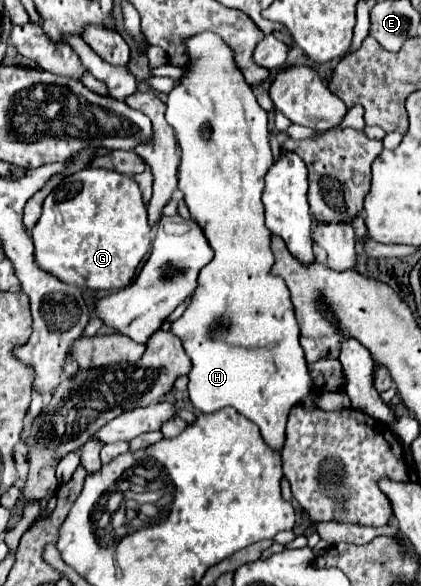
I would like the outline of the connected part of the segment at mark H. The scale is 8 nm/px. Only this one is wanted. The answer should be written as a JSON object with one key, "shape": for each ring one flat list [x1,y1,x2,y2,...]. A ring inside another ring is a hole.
{"shape":[[204,31,204,35,188,39,186,47,192,59,184,67,186,73,180,79,180,85,168,95,166,121,174,129,182,149,178,189,184,193,184,203,192,219,202,227,214,257,202,267,190,305,180,318,171,323,170,331,181,339,184,351,192,361,192,369,188,373,188,395,192,405,202,413,234,407,240,415,258,425,262,439,272,445,272,449,282,449,288,411,296,403,310,397,316,405,324,405,324,409,342,411,350,407,350,399,344,391,318,395,312,389,312,377,298,343,298,323,294,319,288,287,282,277,270,273,274,265,270,249,272,231,264,225,262,191,264,175,272,167,274,159,268,143,266,111,256,103,252,87,244,81,240,71,236,71,232,51,228,51,216,35]]}

